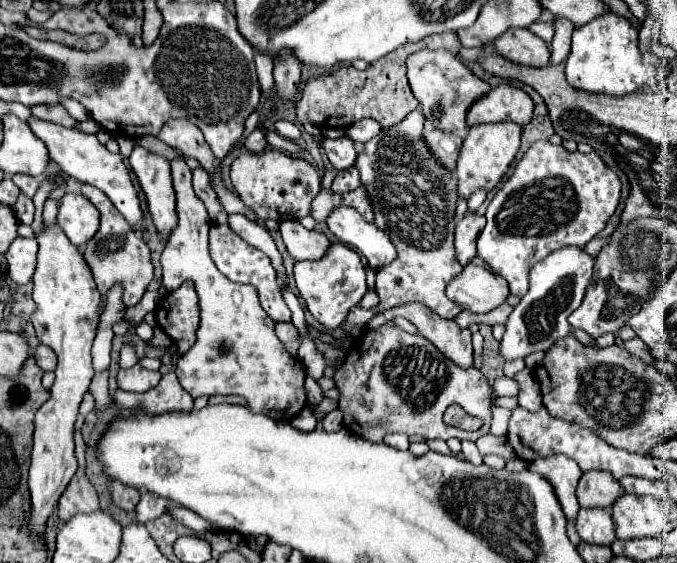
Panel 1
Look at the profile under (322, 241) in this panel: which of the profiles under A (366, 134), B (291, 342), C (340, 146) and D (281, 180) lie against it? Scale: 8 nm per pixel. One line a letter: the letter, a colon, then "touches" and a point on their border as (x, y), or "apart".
A: apart
B: apart
C: apart
D: touches (289, 219)

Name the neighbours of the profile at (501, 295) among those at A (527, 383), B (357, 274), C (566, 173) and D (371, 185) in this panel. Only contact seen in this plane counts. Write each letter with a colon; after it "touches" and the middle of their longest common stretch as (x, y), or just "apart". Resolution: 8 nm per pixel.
A: apart
B: apart
C: touches (495, 271)
D: touches (445, 290)

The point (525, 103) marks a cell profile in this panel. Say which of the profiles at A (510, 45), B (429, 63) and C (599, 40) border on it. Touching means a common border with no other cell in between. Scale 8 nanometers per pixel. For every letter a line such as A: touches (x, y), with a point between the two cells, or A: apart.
A: apart
B: touches (472, 104)
C: apart

